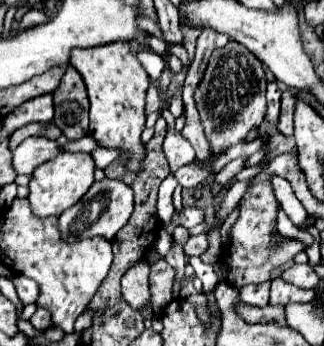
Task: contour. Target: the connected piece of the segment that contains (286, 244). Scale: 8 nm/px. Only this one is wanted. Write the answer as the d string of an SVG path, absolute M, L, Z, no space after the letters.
M262 181L254 185L242 199L242 209L240 217L232 229L232 245L224 253L224 265L228 265L228 281L240 289L242 285L250 283L262 283L270 281L270 271L272 267L278 267L286 261L292 261L296 253L304 251L304 245L296 239L284 239L278 249L268 249L270 247L270 233L276 229L276 211L278 211L278 201L274 197L270 181Z

